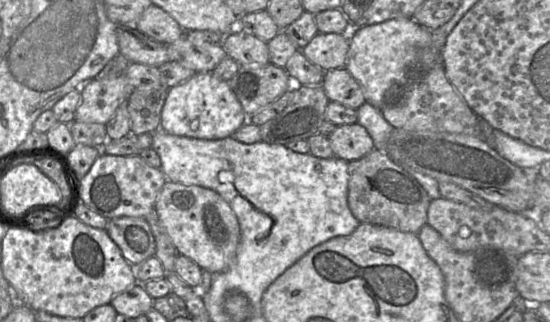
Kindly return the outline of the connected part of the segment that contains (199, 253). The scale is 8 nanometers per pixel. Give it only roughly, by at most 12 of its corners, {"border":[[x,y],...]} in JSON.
{"border":[[166,181],[154,209],[178,255],[216,274],[240,226],[215,191]]}

